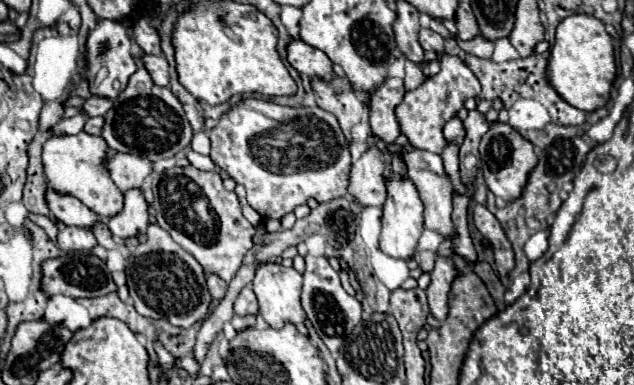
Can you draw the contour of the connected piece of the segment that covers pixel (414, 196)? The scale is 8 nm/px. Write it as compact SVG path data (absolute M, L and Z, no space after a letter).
M388 176L388 198L384 202L384 214L382 214L380 250L392 258L410 260L416 254L416 246L422 230L424 230L424 206L412 180Z

